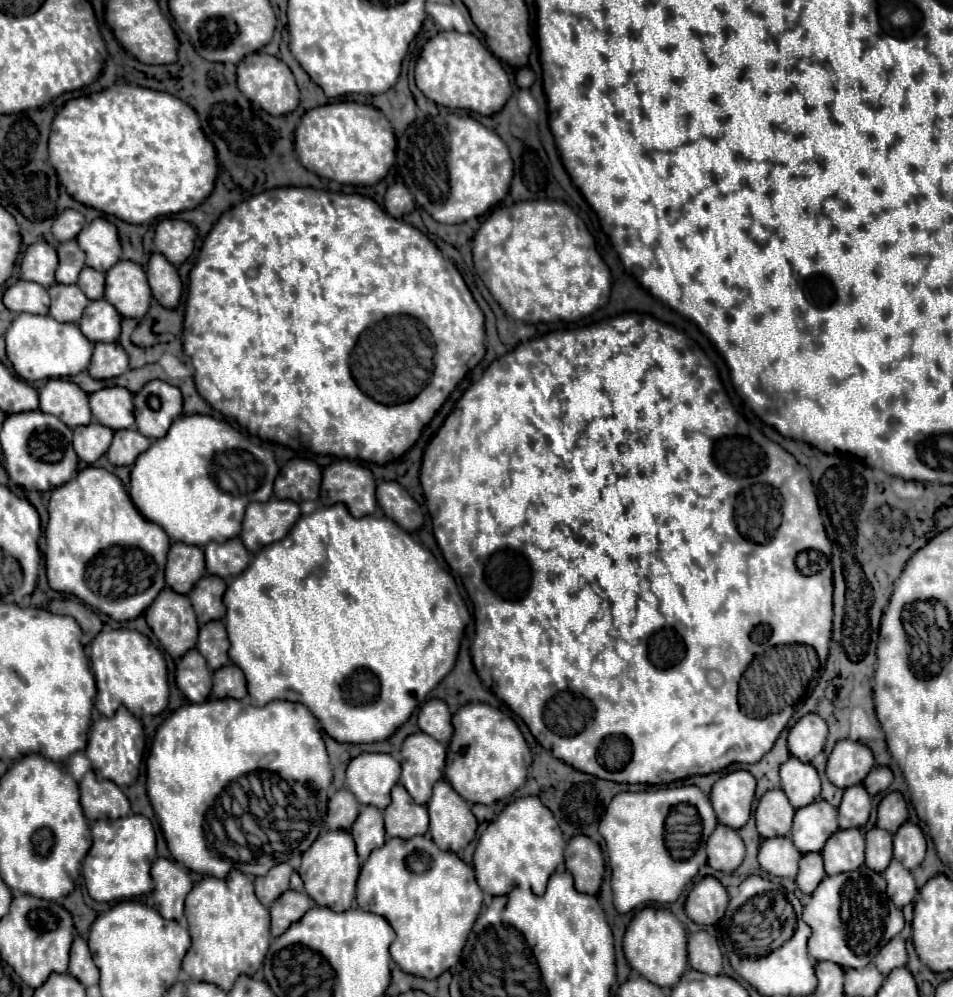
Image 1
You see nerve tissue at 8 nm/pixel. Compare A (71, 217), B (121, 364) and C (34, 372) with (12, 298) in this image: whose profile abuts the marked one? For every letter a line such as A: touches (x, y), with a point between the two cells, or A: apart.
A: apart
B: apart
C: touches (32, 313)

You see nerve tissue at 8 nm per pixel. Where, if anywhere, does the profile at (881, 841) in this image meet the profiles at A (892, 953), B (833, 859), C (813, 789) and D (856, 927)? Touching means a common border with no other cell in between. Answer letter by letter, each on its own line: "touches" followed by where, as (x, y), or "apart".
A: apart
B: touches (864, 849)
C: apart
D: touches (872, 869)

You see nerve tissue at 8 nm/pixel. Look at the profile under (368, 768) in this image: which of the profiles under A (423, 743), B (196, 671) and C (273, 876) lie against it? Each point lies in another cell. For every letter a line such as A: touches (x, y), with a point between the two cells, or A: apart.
A: touches (400, 770)
B: apart
C: apart

